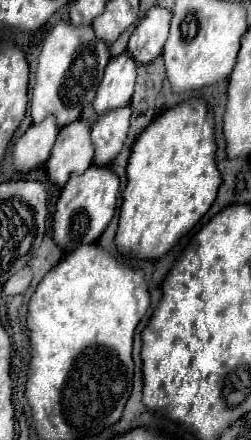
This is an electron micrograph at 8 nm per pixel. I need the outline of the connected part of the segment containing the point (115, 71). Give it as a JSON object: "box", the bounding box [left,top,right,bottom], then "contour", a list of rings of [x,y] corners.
{"box":[92,52,136,114],"contour":[[[126,52],[120,56],[112,56],[92,104],[96,114],[104,114],[108,110],[126,106],[134,94],[134,80],[136,62]]]}

